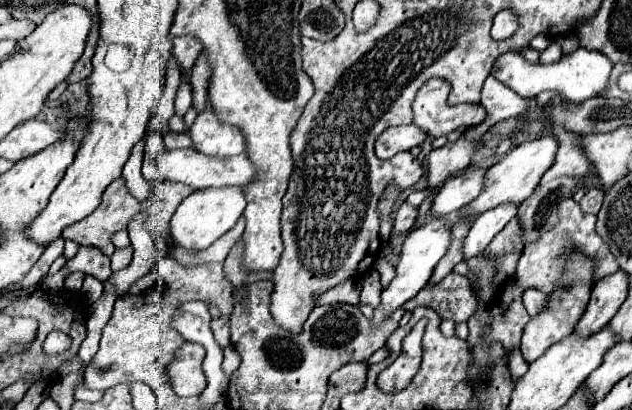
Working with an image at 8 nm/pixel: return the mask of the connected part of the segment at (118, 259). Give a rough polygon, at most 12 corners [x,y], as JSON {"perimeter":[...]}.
{"perimeter":[[131,247],[115,249],[111,255],[113,271],[127,267]]}

